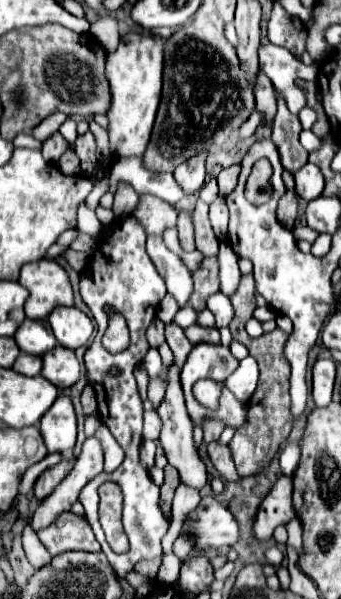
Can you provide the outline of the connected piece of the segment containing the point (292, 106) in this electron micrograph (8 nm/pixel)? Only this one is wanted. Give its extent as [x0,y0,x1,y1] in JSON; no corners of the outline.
[259,44,319,114]

